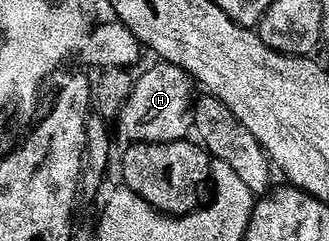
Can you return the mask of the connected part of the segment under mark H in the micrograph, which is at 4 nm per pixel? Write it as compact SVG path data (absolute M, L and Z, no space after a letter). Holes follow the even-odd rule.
M156 63L133 83L130 97L126 99L115 129L121 132L125 143L150 145L151 143L171 143L183 141L190 136L194 124L195 82L187 71L174 65ZM117 124L117 127L116 127Z

